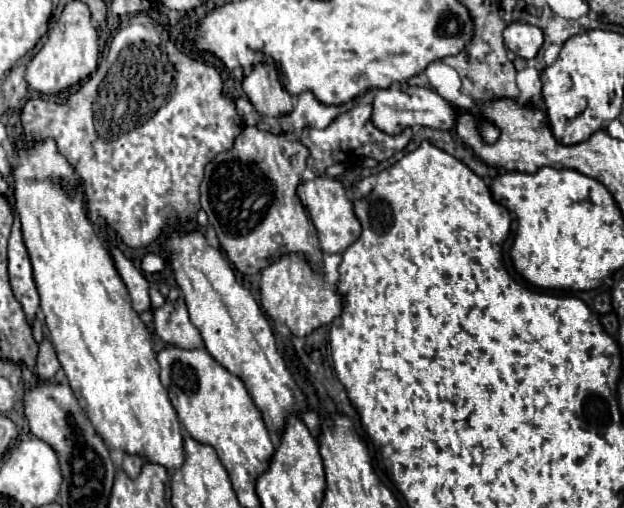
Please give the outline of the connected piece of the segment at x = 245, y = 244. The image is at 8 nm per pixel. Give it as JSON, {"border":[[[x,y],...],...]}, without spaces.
{"border":[[[245,126],[235,138],[233,148],[215,156],[215,160],[205,166],[205,178],[201,182],[201,208],[205,210],[209,226],[215,230],[217,240],[225,250],[229,262],[241,274],[259,274],[277,256],[287,252],[303,252],[315,266],[323,268],[317,230],[311,224],[307,210],[303,208],[295,192],[307,166],[307,158],[307,148],[299,140],[289,140],[285,132],[271,134],[257,126]]]}

